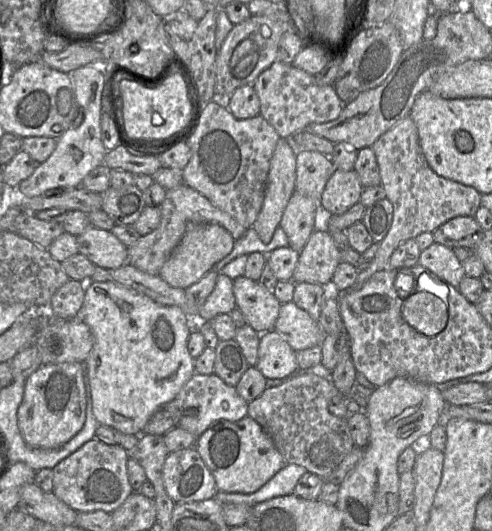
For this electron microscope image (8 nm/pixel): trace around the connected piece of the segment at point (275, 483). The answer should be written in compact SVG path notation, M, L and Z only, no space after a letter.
M286 464L261 488L250 494L218 491L213 498L221 503L246 504L253 506L269 499L293 494L294 488L307 469L296 464Z

